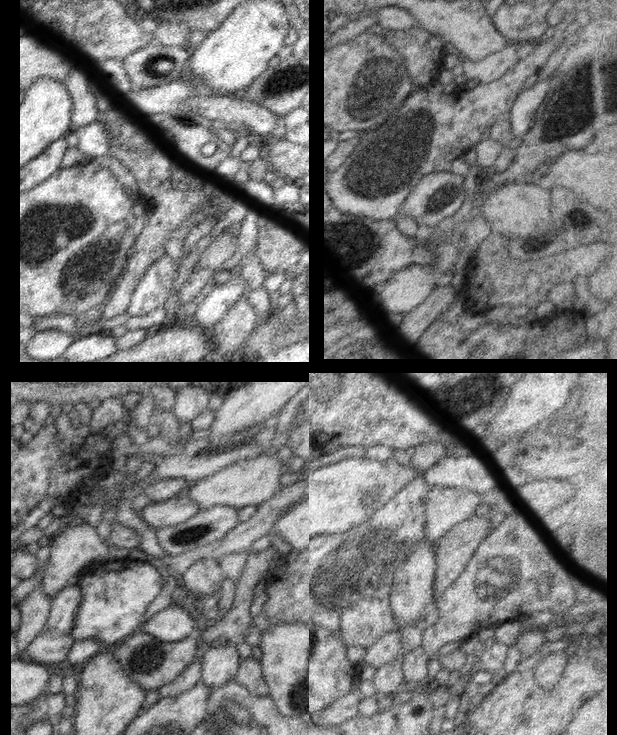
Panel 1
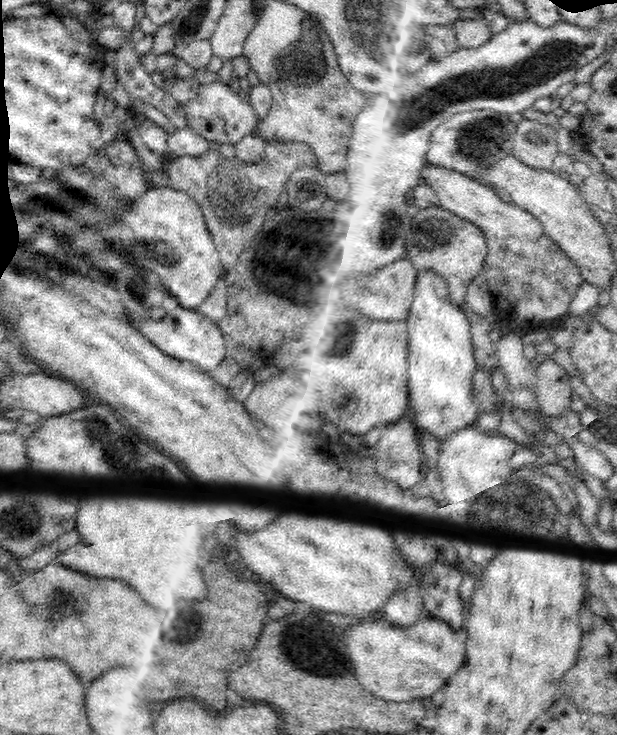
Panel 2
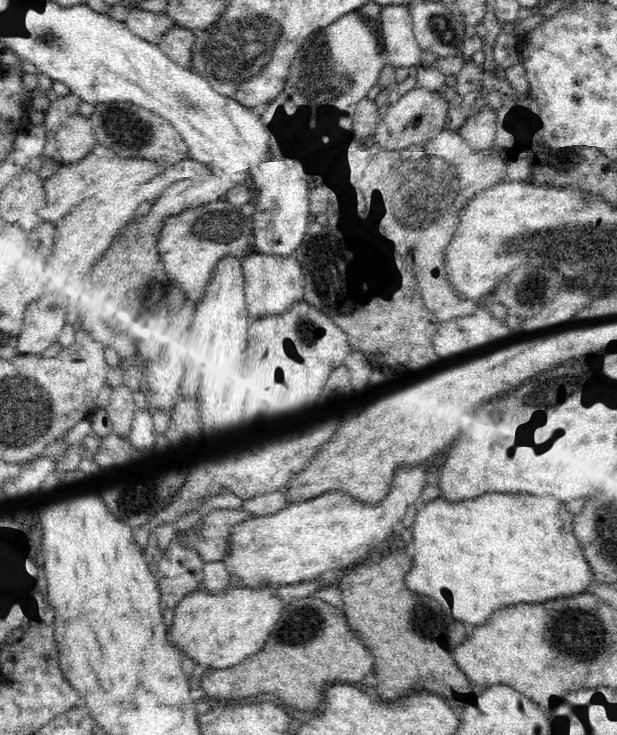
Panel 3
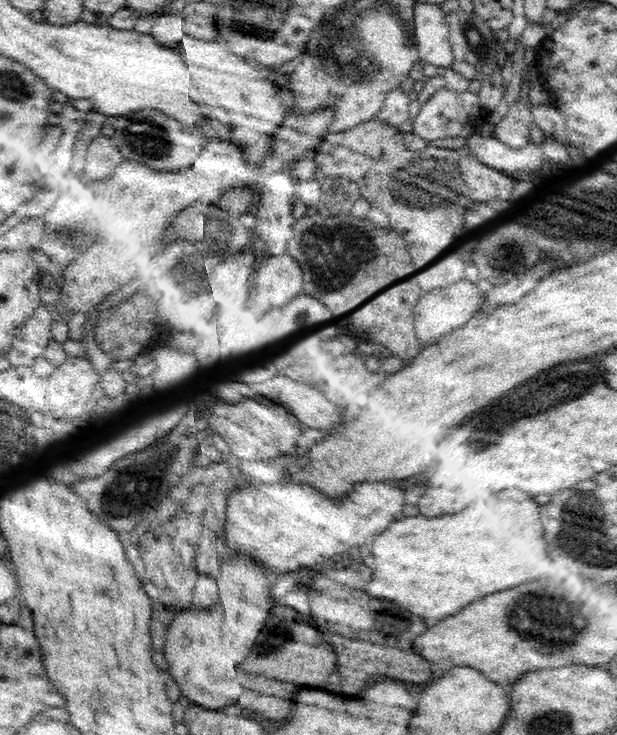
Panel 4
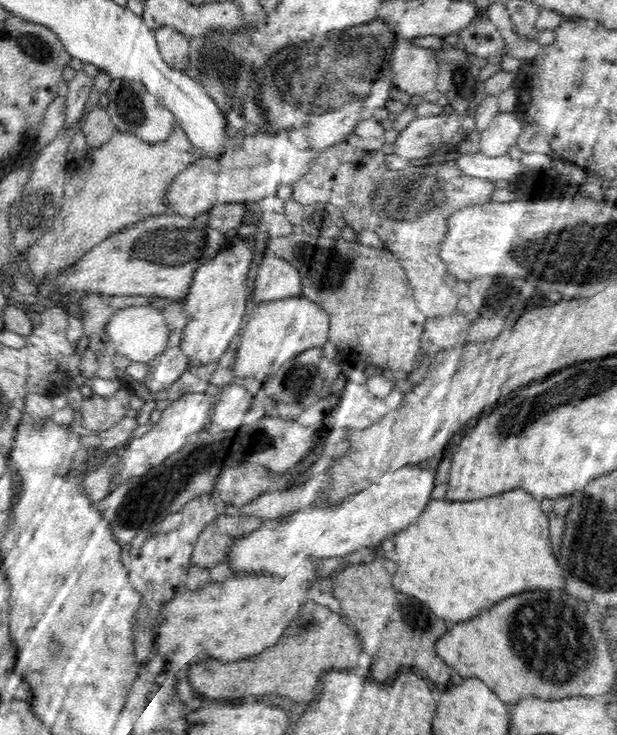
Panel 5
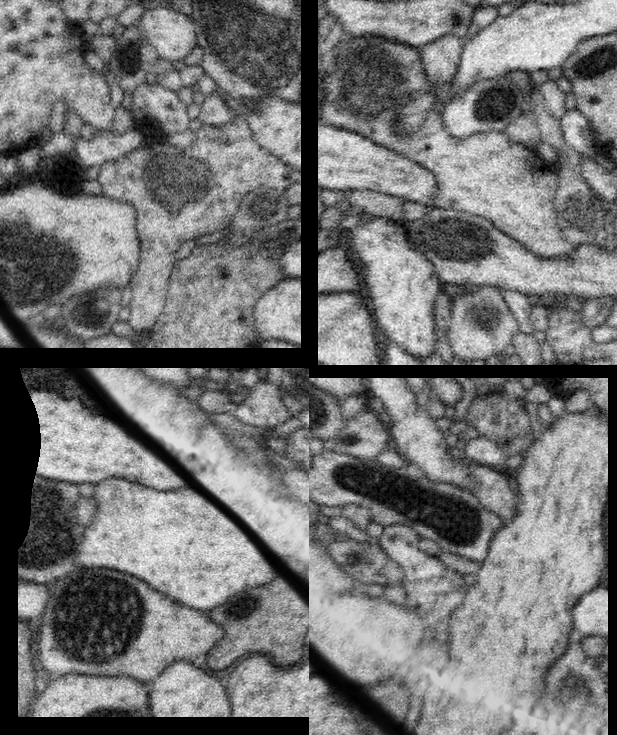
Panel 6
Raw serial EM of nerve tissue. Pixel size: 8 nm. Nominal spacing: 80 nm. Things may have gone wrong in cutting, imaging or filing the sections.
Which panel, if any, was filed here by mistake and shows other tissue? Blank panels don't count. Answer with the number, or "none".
1

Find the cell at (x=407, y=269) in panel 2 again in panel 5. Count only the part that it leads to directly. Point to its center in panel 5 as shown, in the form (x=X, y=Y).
(x=276, y=279)

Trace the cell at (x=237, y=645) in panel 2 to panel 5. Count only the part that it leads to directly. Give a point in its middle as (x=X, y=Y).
(x=397, y=631)

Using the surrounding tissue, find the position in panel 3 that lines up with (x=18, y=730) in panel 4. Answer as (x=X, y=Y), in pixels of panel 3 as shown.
(x=39, y=731)

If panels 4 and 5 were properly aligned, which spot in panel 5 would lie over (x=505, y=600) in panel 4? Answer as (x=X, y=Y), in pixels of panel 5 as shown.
(x=511, y=613)

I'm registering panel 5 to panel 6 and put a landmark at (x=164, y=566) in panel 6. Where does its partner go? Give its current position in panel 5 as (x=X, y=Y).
(x=481, y=579)

